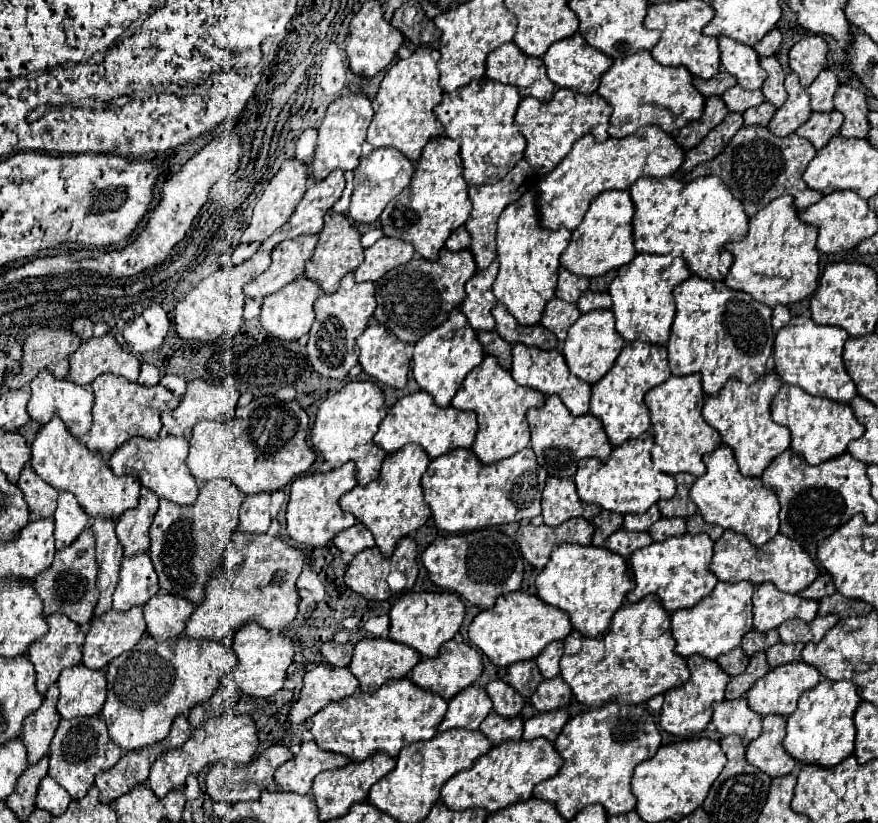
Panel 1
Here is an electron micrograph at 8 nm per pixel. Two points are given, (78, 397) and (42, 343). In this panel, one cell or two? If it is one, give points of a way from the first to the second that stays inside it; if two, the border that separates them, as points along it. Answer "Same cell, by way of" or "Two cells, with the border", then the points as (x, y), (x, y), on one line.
Two cells, with the border (29, 386), (30, 381), (35, 379), (36, 375), (43, 370), (53, 372), (58, 379), (67, 378)

